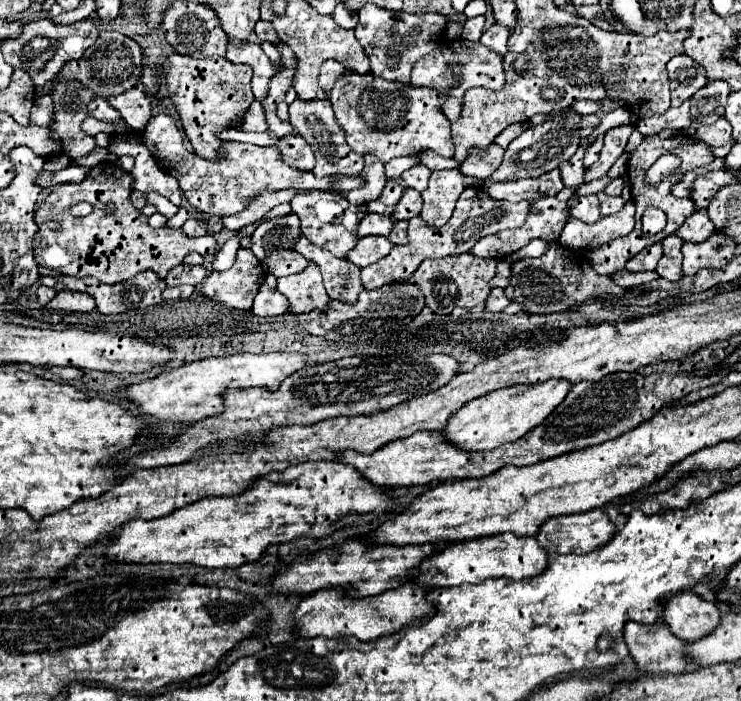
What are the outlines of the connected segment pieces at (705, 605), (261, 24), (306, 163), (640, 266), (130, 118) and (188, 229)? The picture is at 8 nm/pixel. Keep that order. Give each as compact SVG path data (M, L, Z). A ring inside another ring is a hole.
M682 591L666 599L662 619L676 637L692 643L710 635L718 627L722 613L716 603L700 599L694 591Z
M258 21L256 23L256 35L258 35L258 39L260 41L268 41L268 43L276 43L278 41L278 37L276 37L276 31L274 31L274 27L272 27L272 23L268 23L268 21Z
M286 135L282 139L278 139L276 143L282 159L286 161L286 165L300 169L300 171L312 171L314 169L314 153L310 149L310 145L300 137L300 135Z
M660 243L650 245L650 247L642 249L638 255L634 255L626 263L626 269L628 271L654 271L660 257L662 257L662 245Z
M132 87L130 91L124 91L122 95L110 97L108 103L122 115L122 119L134 131L144 131L146 123L152 119L152 103L146 97L146 93L136 87Z
M188 219L182 229L189 237L198 237L208 235L208 225L198 219Z

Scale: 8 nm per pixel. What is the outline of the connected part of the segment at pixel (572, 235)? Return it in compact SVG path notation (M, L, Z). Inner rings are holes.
M628 201L622 211L610 217L600 217L594 225L586 225L580 219L570 217L566 227L562 229L558 243L570 249L594 249L616 237L628 235L634 226L635 205L632 201Z

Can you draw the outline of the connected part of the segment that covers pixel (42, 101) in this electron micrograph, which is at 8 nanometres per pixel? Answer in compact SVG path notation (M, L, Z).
M50 95L38 97L38 99L34 101L30 119L32 119L32 123L36 123L36 125L50 125L50 123L52 123L52 119L54 119L54 101L50 99Z

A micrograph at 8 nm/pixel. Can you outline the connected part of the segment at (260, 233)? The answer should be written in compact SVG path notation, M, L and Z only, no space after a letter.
M294 213L264 219L252 233L252 253L260 261L264 261L266 255L274 249L294 249L298 235L300 235L300 219Z

